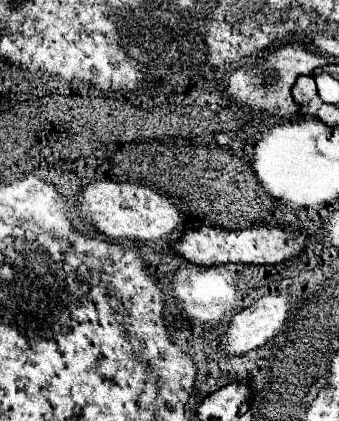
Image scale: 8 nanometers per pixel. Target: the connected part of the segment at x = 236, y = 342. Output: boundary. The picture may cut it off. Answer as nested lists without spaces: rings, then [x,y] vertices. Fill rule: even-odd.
[[[267,295],[267,297],[257,299],[251,307],[243,309],[241,313],[237,313],[231,319],[231,323],[227,327],[227,333],[217,339],[217,343],[219,343],[217,349],[223,355],[229,355],[229,357],[241,357],[245,353],[249,353],[251,349],[257,349],[259,345],[263,345],[267,339],[275,337],[281,331],[281,327],[283,327],[285,319],[287,319],[287,313],[289,313],[289,307],[291,307],[293,301],[295,299],[291,295]]]

